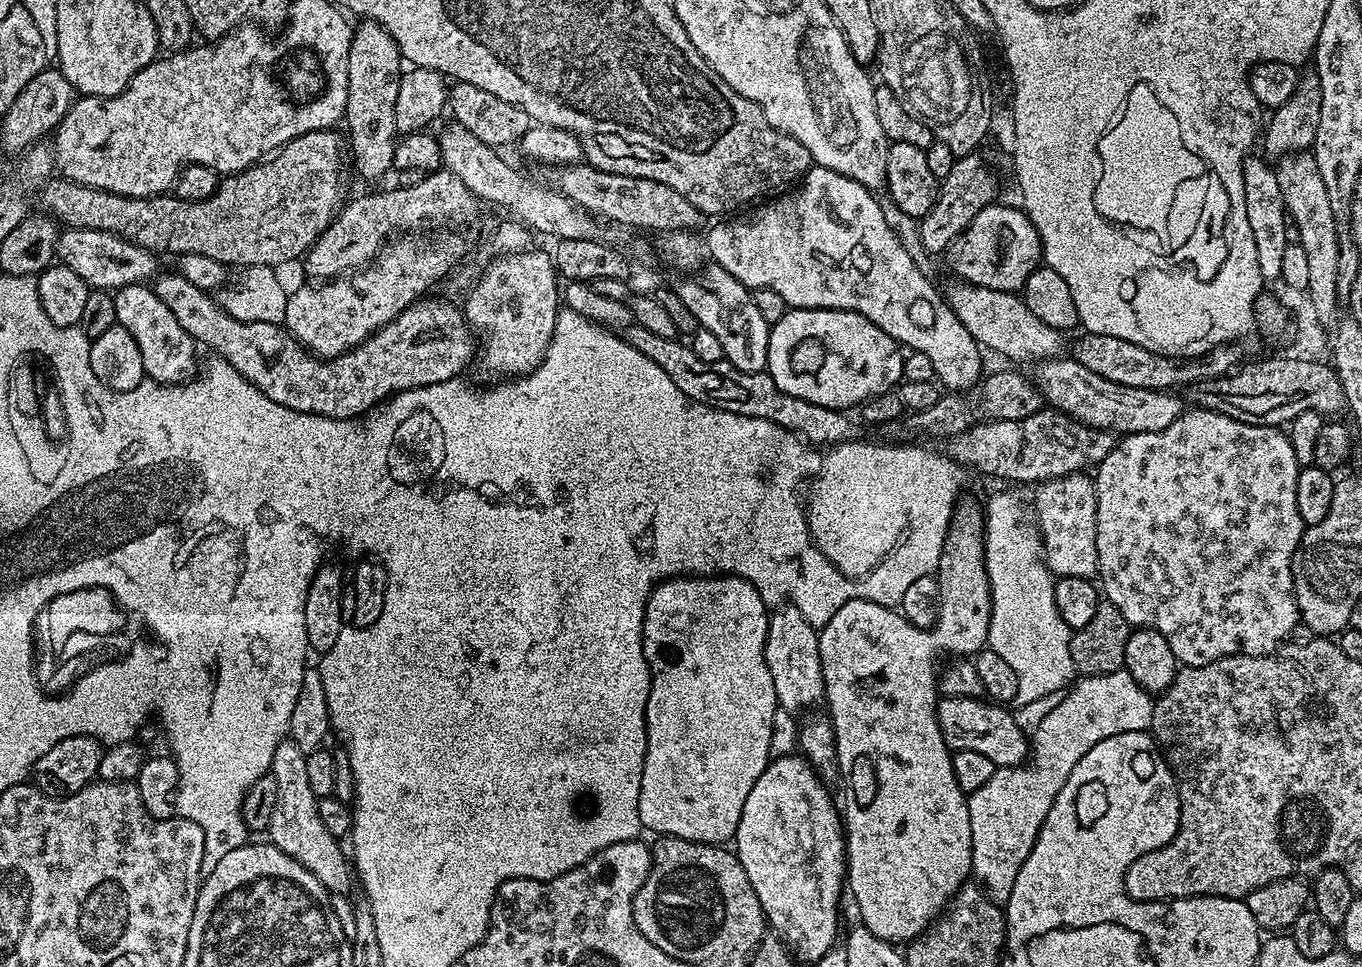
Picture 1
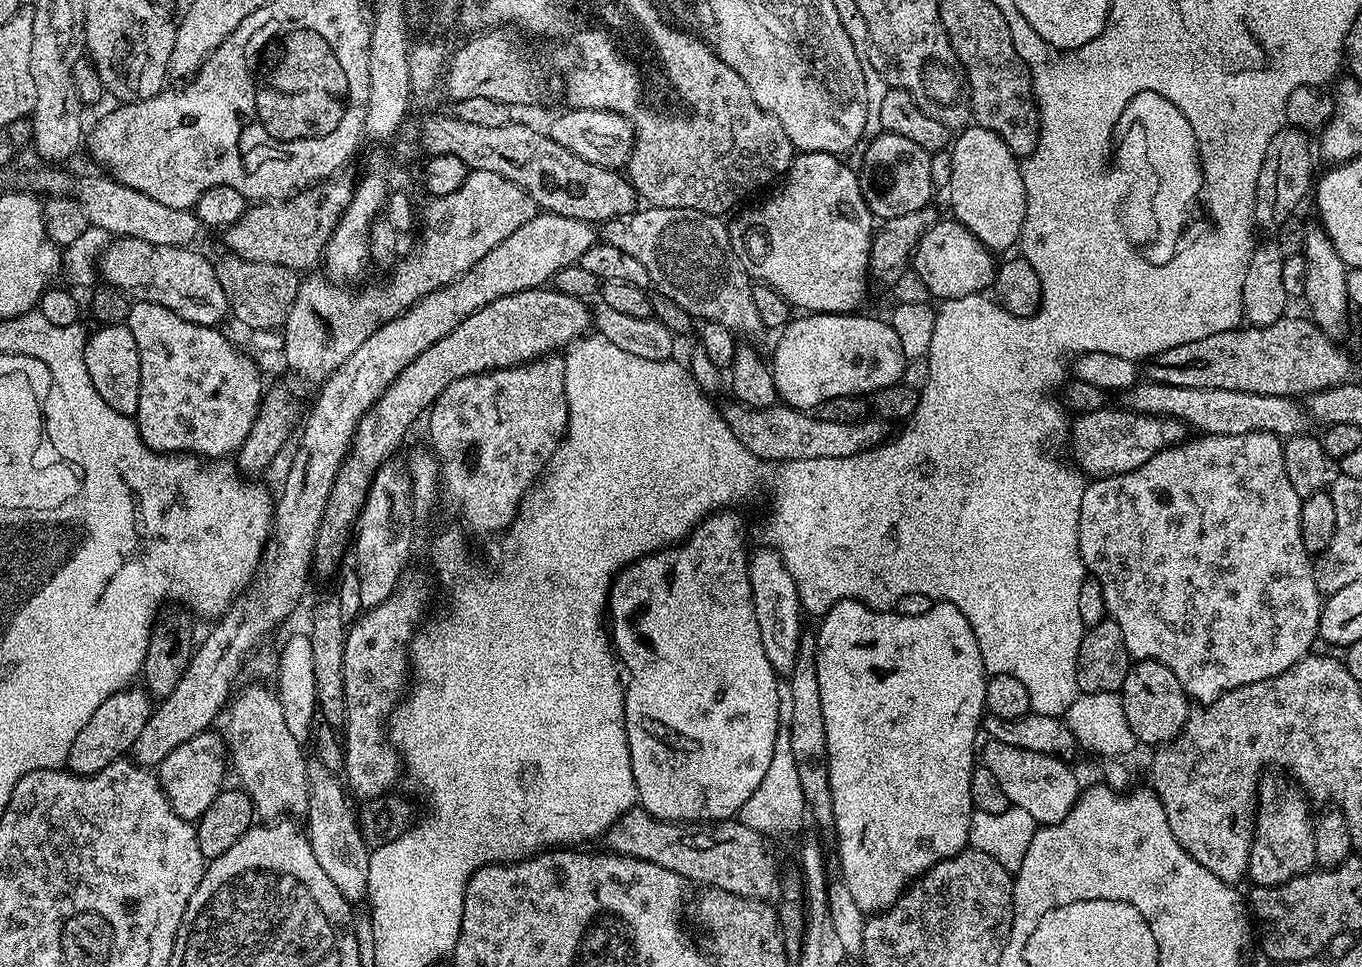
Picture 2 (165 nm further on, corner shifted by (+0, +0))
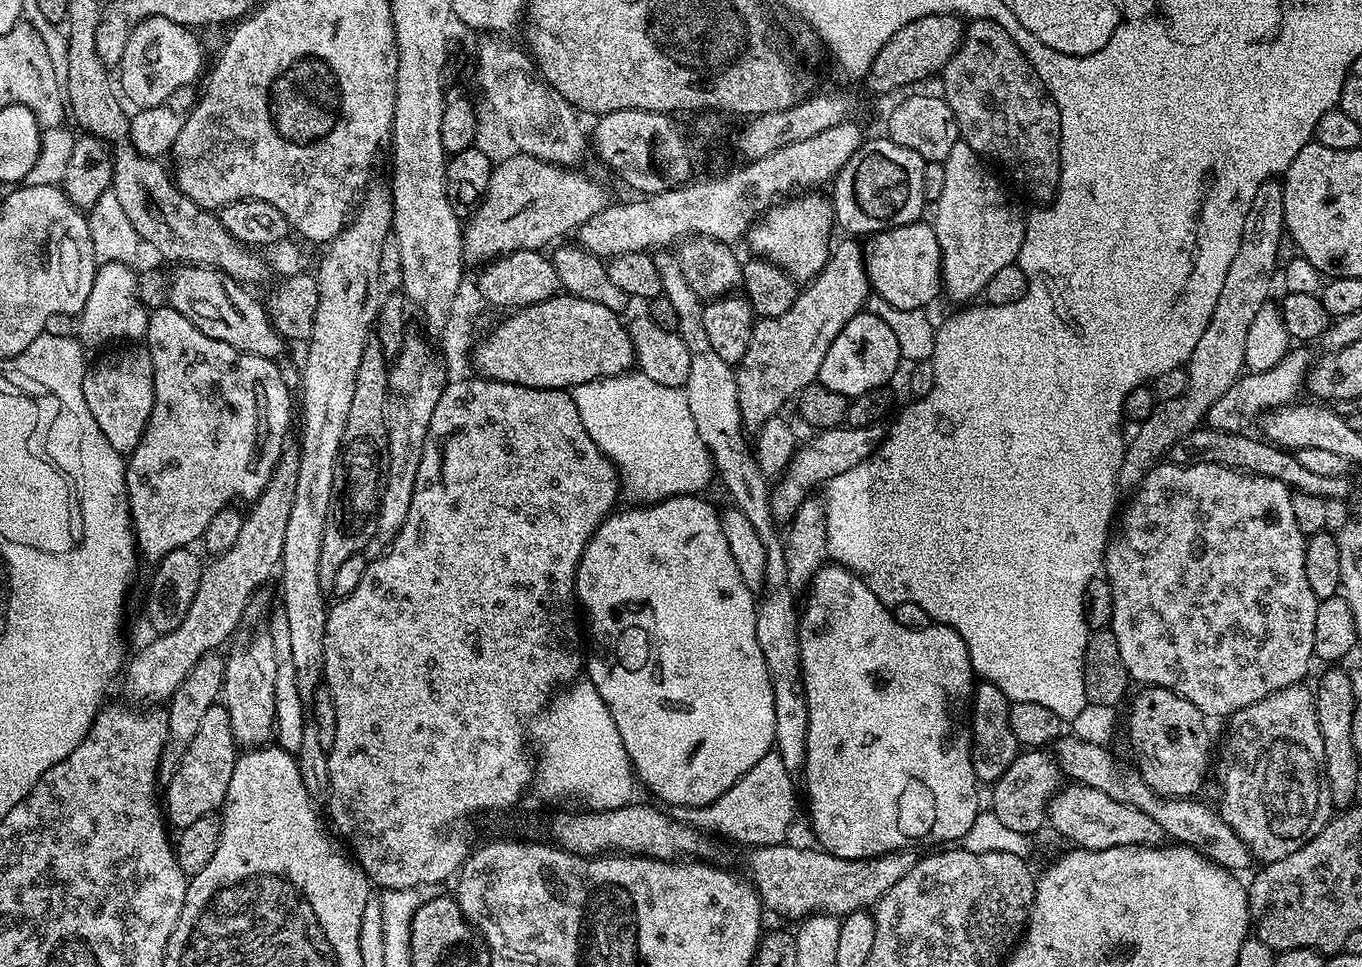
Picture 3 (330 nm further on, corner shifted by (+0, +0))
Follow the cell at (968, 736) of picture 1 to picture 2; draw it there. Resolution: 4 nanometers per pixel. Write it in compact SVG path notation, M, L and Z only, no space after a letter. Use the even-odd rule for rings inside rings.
M989 739L987 743L988 745L985 748L983 745L982 748L982 764L989 767L994 777L998 778L1011 807L1026 810L1026 814L1030 814L1030 818L1034 818L1040 826L1057 824L1062 822L1062 818L1066 818L1066 814L1070 814L1070 810L1076 804L1082 791L1082 783L1080 784L1079 778L1064 765L1067 763L1061 757L1038 754L1034 750L1022 750L1018 746L1006 746L994 739Z

